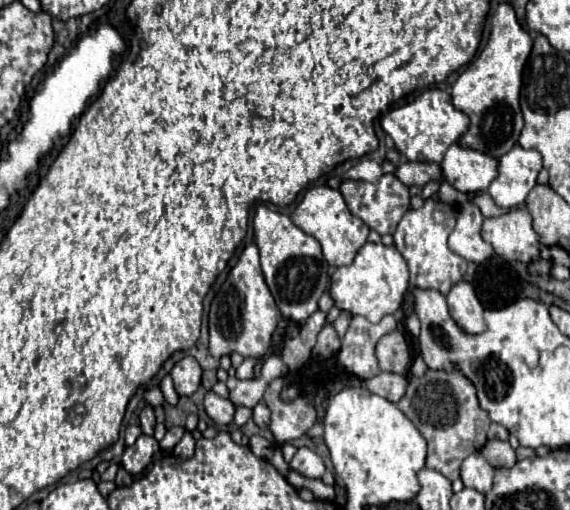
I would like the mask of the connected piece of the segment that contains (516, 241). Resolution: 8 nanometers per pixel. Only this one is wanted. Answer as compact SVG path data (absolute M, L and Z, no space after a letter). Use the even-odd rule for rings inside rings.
M512 209L498 217L486 217L482 225L482 239L488 241L494 251L506 261L526 263L532 273L548 273L550 261L540 259L542 243L534 233L532 217L526 209ZM536 259L536 263L530 263Z

